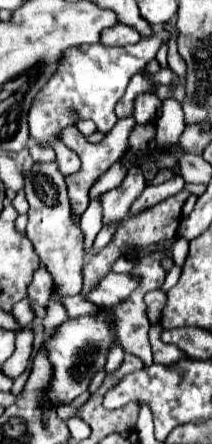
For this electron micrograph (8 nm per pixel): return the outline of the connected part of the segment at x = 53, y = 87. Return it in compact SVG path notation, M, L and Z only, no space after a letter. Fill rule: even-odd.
M158 29L154 35L118 49L106 49L102 43L68 49L66 57L62 59L62 69L54 73L54 77L48 81L46 89L38 93L30 109L28 123L32 139L38 145L52 145L56 141L56 135L70 123L74 125L78 119L92 119L98 131L110 131L110 127L118 121L118 117L114 115L114 105L124 95L130 77L144 69L144 65L156 57L158 49L170 41L170 35L172 33L166 29ZM70 111L76 113L76 119L70 119Z

